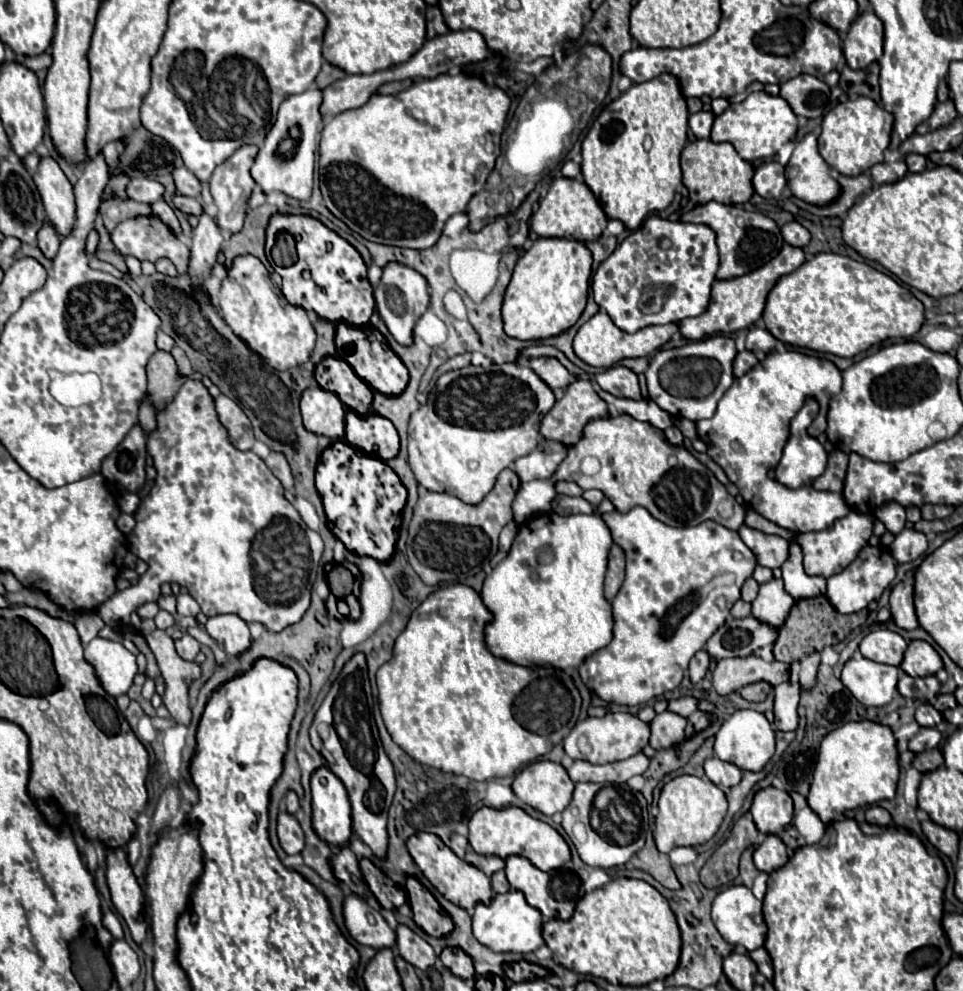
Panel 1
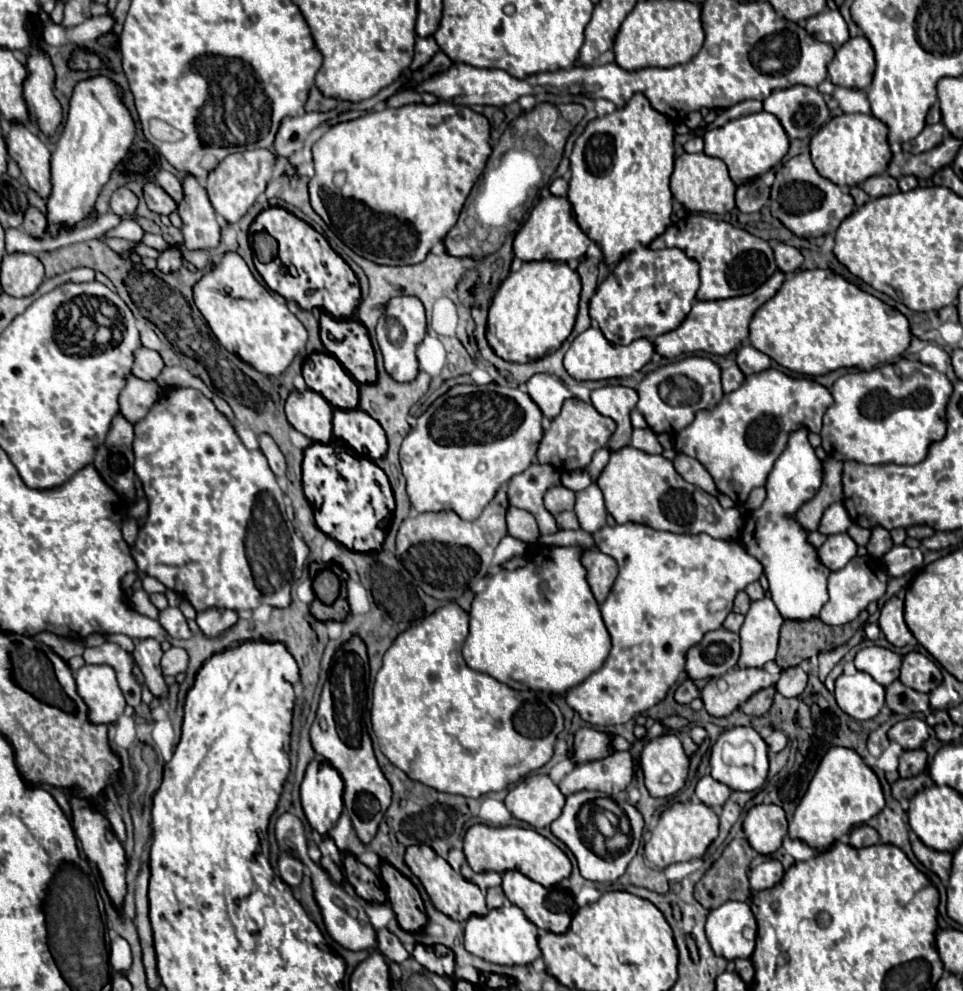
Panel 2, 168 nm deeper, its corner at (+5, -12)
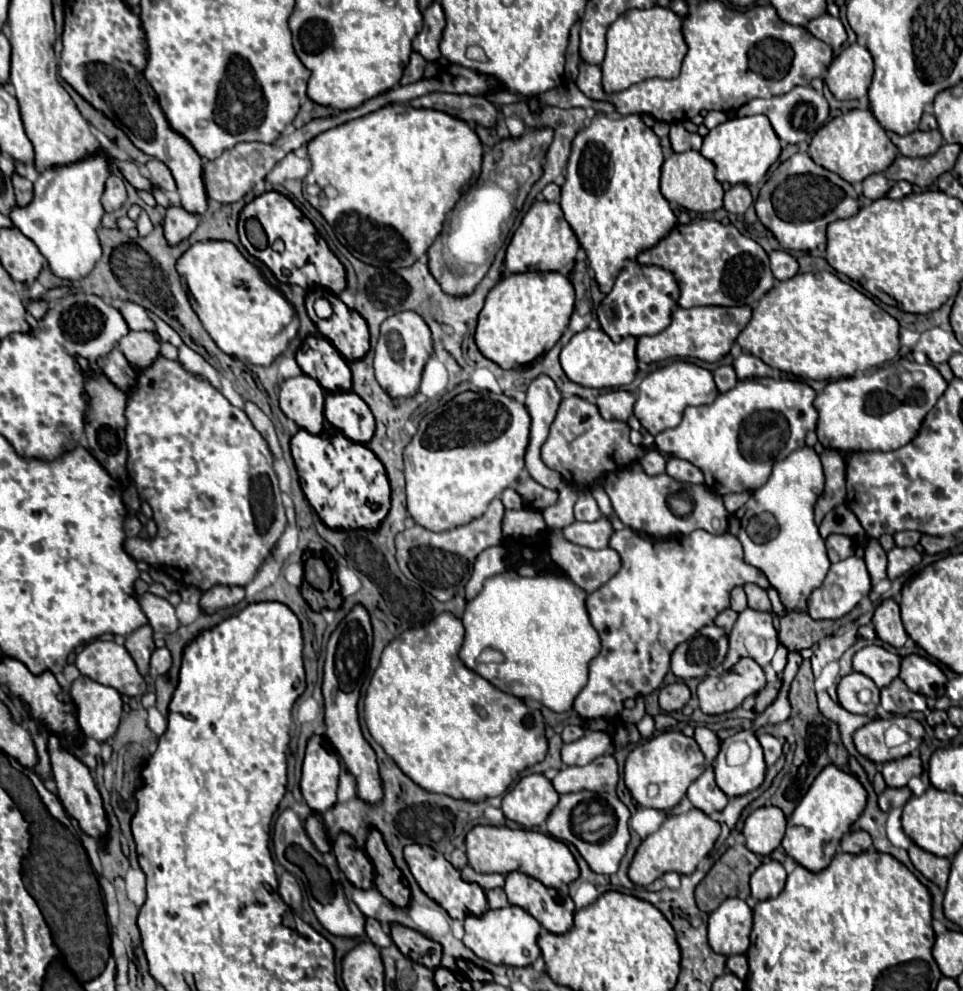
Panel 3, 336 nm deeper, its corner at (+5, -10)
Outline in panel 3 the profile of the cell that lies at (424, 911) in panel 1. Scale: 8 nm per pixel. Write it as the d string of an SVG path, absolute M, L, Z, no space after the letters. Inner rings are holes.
M372 830L368 834L366 842L366 854L372 860L376 868L374 884L378 892L388 898L396 908L406 908L410 904L410 888L408 880L402 876L402 872L396 868L388 848L384 846L382 834L378 830Z

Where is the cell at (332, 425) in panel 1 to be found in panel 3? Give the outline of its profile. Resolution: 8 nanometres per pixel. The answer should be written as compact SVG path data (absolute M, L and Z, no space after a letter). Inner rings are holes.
M300 374L280 386L280 408L302 430L320 434L324 428L324 388L310 376Z

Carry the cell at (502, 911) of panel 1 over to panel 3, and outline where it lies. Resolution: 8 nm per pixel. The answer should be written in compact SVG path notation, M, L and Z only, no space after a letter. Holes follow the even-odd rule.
M506 906L500 910L488 910L482 916L468 916L464 920L464 930L464 946L470 948L478 958L492 964L530 966L540 956L540 948L536 944L540 924L520 906Z

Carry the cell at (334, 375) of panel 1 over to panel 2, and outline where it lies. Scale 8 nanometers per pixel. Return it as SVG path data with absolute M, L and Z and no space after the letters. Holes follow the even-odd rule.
M312 352L302 364L302 376L308 388L322 394L334 408L352 410L358 406L358 384L332 354Z

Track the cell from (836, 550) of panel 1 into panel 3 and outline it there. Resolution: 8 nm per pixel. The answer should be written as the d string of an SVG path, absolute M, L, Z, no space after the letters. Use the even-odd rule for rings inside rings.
M832 534L826 538L826 550L828 550L828 558L832 564L848 558L854 554L854 542L848 536L840 536L840 534Z

